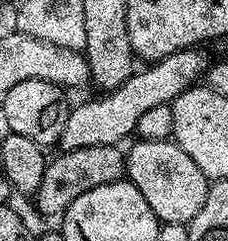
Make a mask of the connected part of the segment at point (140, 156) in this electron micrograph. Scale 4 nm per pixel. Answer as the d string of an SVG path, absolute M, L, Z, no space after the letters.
M135 139L126 152L126 176L131 184L144 194L144 202L152 206L162 224L185 224L196 218L200 206L204 206L208 181L206 175L180 150L173 139L152 142Z

